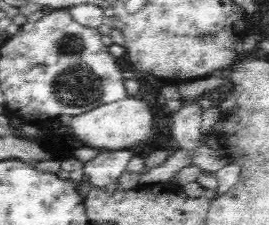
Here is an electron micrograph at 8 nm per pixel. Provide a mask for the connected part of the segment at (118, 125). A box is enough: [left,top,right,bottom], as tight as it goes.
[68,96,152,151]

